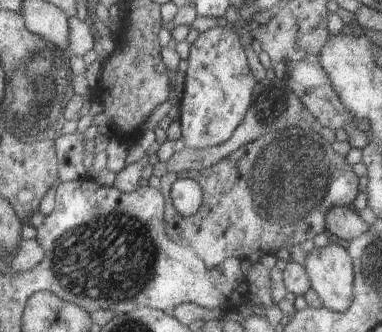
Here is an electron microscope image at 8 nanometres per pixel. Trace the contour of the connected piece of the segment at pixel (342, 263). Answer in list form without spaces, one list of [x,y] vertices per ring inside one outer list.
[[[335,243],[314,247],[307,254],[305,268],[311,279],[311,289],[321,299],[323,307],[337,312],[351,308],[355,277],[348,248]]]

